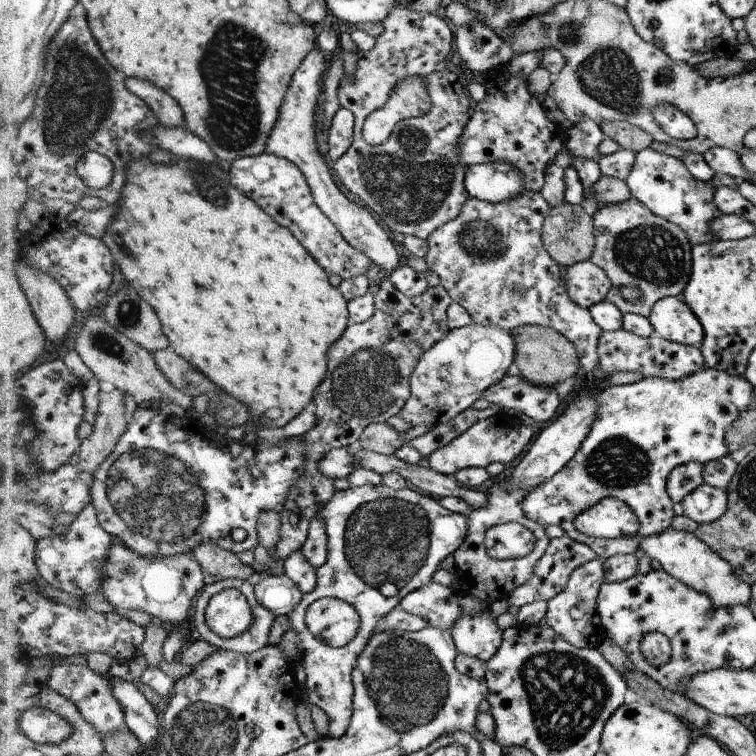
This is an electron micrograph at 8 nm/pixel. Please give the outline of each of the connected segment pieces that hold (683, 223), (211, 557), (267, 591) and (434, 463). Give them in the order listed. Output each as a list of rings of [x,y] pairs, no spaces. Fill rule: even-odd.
[[[645,148],[638,153],[634,170],[628,175],[625,183],[632,198],[648,205],[659,217],[678,224],[688,234],[692,247],[715,239],[712,236],[711,223],[721,214],[716,208],[715,188],[708,182],[696,180],[681,159]]]
[[[208,542],[196,548],[196,559],[204,566],[204,570],[212,576],[222,579],[247,579],[254,572],[253,566],[244,564],[242,558],[231,550],[222,548],[220,544]]]
[[[285,574],[264,576],[253,587],[256,600],[275,617],[290,615],[303,599],[299,585]]]
[[[499,412],[486,418],[486,420],[476,422],[446,446],[432,452],[427,460],[427,465],[437,473],[448,476],[454,475],[455,471],[462,471],[467,468],[486,468],[492,462],[508,464],[508,462],[519,458],[519,455],[524,452],[524,448],[530,444],[532,436],[534,436],[534,430],[525,425],[518,416]]]

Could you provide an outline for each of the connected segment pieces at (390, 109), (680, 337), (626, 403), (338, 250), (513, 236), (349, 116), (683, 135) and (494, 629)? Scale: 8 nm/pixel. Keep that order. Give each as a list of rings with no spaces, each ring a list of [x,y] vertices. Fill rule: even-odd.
[[[418,76],[404,78],[390,92],[388,102],[372,112],[362,125],[362,137],[370,145],[384,144],[402,119],[420,118],[432,108],[428,88]]]
[[[681,296],[660,299],[647,319],[666,340],[701,349],[705,335],[703,324]]]
[[[706,366],[704,370],[684,376],[682,380],[664,380],[654,376],[644,377],[627,385],[606,386],[601,389],[598,400],[600,408],[596,412],[596,422],[592,424],[592,430],[580,450],[550,480],[545,480],[528,491],[523,508],[528,517],[540,524],[561,526],[572,540],[589,546],[598,559],[605,561],[614,555],[635,554],[640,540],[646,540],[648,536],[658,536],[671,527],[675,514],[672,510],[673,502],[666,491],[666,478],[680,464],[699,462],[704,465],[729,454],[726,431],[755,400],[755,386],[743,375]],[[607,497],[621,500],[636,514],[640,525],[636,536],[601,539],[589,537],[575,527],[575,519],[579,515]]]
[[[264,151],[256,156],[236,160],[230,172],[236,188],[242,188],[260,208],[264,209],[264,212],[284,228],[291,229],[296,240],[299,240],[300,244],[303,244],[304,248],[315,257],[328,276],[336,274],[348,280],[368,275],[370,264],[366,260],[367,253],[360,252],[344,240],[335,223],[316,204],[307,178],[297,164],[287,158],[276,156],[275,153]]]
[[[526,189],[504,202],[490,203],[469,198],[454,220],[443,224],[425,240],[427,253],[424,260],[428,268],[440,277],[440,285],[447,289],[454,302],[468,311],[476,324],[498,326],[511,332],[530,325],[553,328],[575,344],[584,374],[592,376],[598,373],[599,340],[604,330],[596,324],[587,308],[582,308],[571,299],[558,264],[542,248],[542,222],[550,214],[550,208],[542,194]]]
[[[343,106],[334,116],[328,132],[328,158],[337,161],[354,142],[355,113]]]
[[[663,104],[653,108],[654,120],[658,126],[675,139],[693,139],[697,128],[692,119],[676,106]]]
[[[489,610],[476,614],[463,614],[452,628],[451,635],[457,650],[462,654],[488,662],[500,648],[502,632]]]

